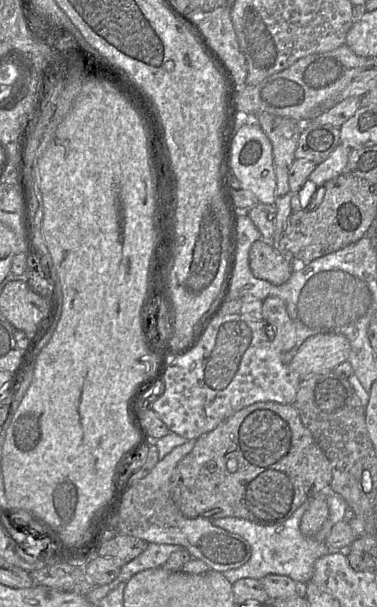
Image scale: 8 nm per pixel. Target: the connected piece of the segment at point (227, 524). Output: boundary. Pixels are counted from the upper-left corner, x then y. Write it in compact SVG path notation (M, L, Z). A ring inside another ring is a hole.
M328 490L325 492L327 492L329 517L320 531L311 537L303 535L300 530L300 522L307 509L308 502L302 504L289 518L278 524L260 524L244 518L219 518L211 520L216 527L243 537L251 547L251 556L245 564L223 572L226 579L231 584L234 584L242 578L261 579L268 574L279 574L288 576L300 586L310 581L314 573L315 561L332 551L325 544L325 538L335 524L347 519L349 515L349 507L341 495Z

